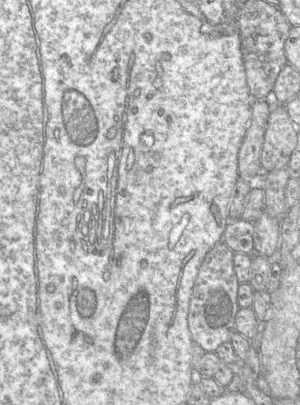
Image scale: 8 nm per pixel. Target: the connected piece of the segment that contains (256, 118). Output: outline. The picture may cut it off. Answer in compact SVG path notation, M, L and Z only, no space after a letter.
M253 99L251 117L238 151L239 177L251 179L264 170L261 151L271 107L265 99Z

